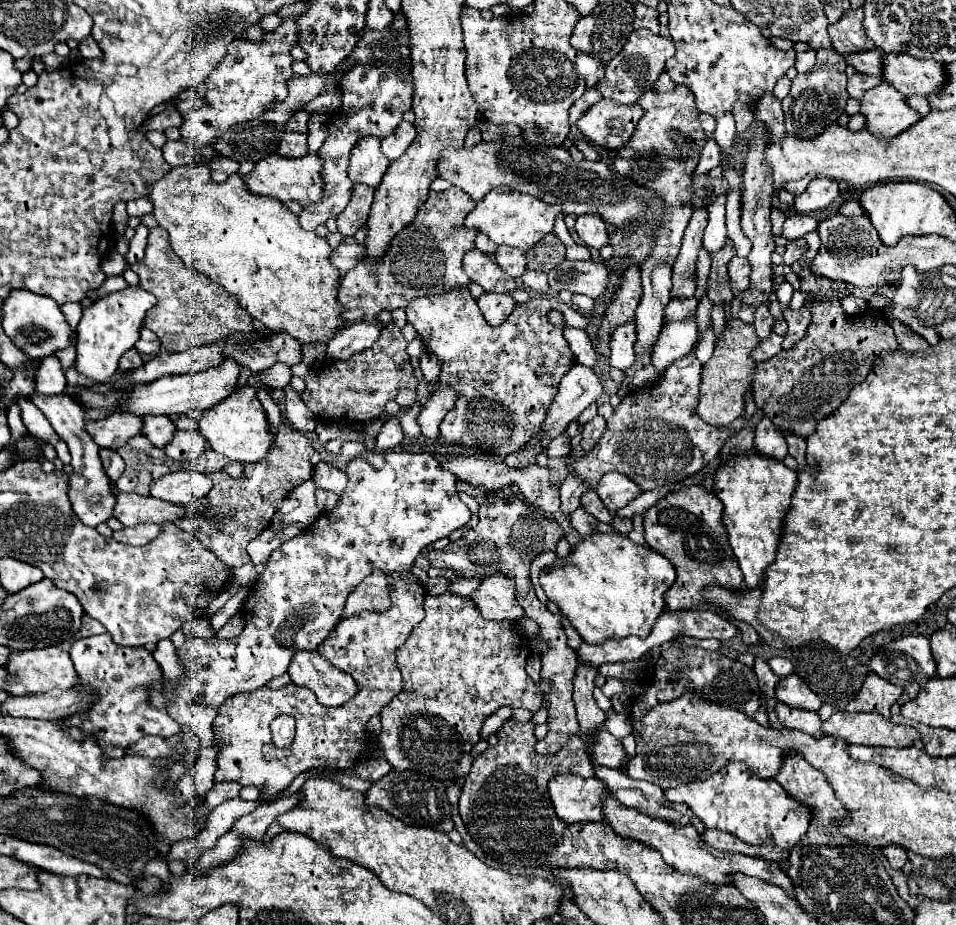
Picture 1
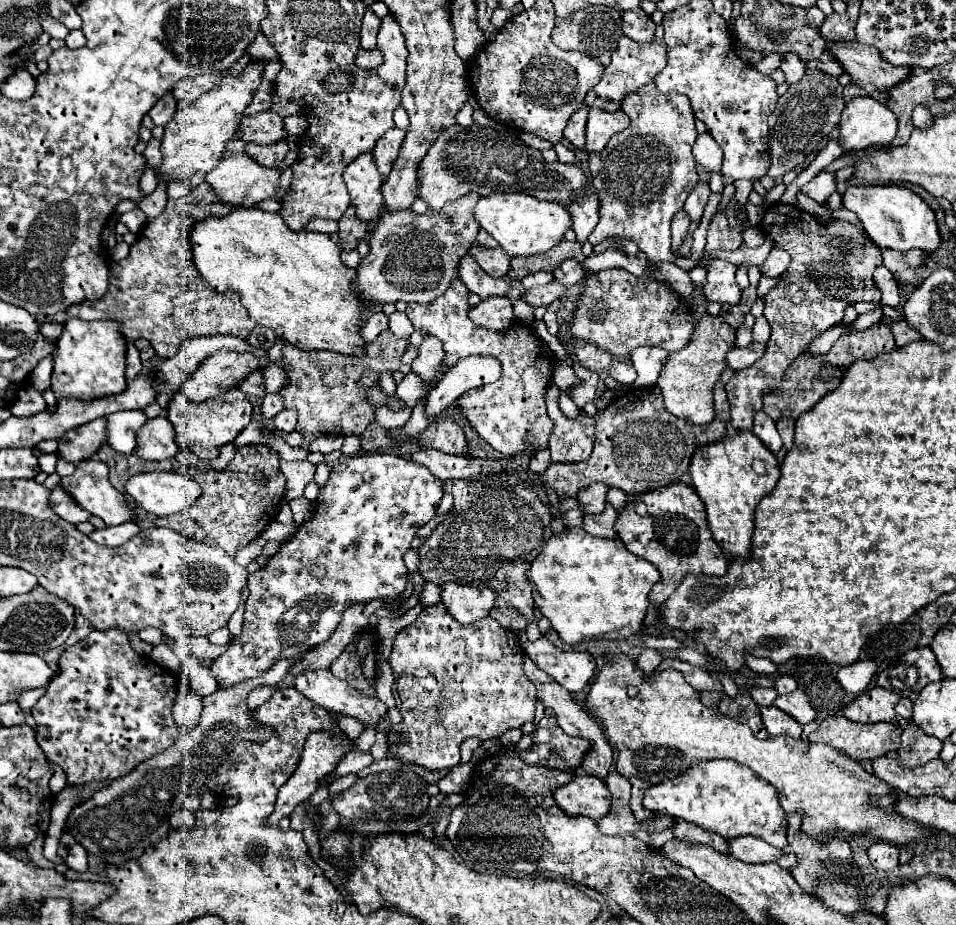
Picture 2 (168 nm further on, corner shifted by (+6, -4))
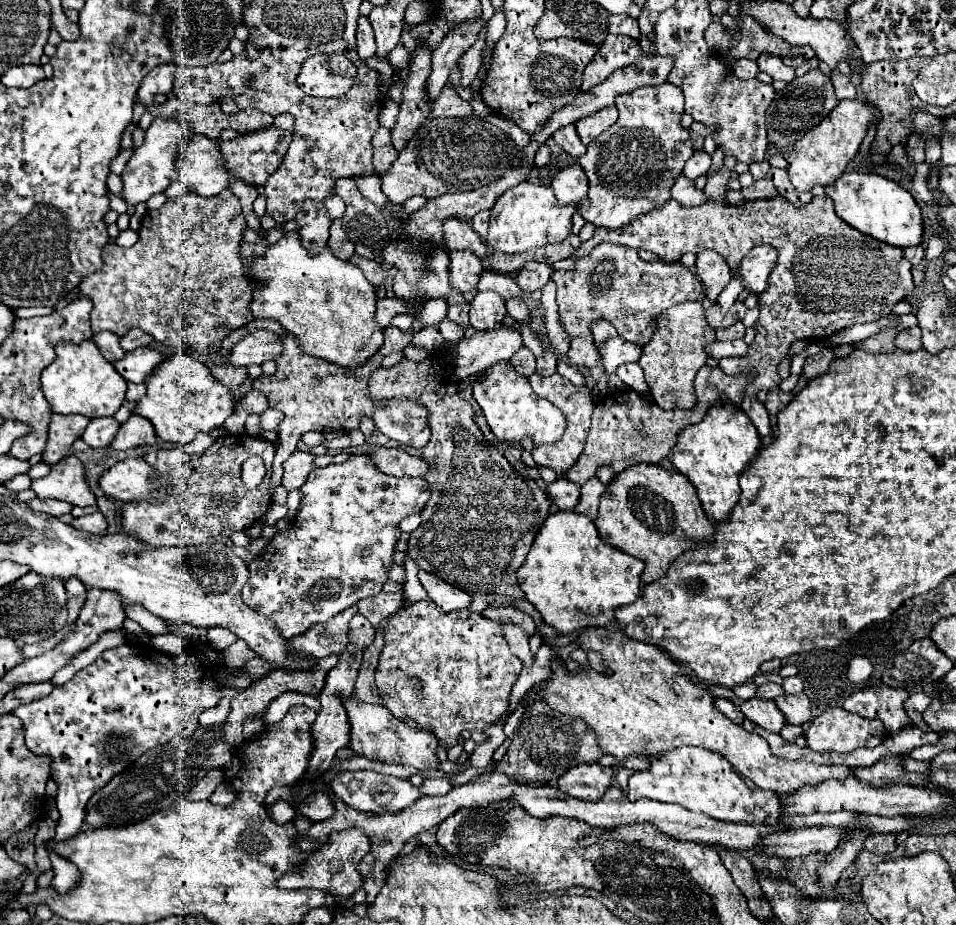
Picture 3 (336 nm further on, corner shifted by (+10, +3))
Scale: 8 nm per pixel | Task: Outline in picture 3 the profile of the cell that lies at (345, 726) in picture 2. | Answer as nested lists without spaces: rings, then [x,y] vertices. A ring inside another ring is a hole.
[[[281,694],[279,698],[275,698],[275,702],[271,702],[263,722],[279,722],[291,706],[307,706],[311,710],[319,710],[319,698],[311,698],[305,694]]]

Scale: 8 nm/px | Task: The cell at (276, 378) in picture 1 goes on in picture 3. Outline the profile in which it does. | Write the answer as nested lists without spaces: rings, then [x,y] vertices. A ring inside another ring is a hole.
[[[211,366],[211,374],[219,378],[229,390],[239,388],[247,380],[247,368],[243,366]]]

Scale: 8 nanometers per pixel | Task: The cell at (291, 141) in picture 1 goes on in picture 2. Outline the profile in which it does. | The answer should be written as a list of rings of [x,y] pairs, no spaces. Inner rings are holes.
[[[277,141],[273,145],[245,145],[245,153],[253,157],[263,167],[277,167],[289,151],[287,141]]]

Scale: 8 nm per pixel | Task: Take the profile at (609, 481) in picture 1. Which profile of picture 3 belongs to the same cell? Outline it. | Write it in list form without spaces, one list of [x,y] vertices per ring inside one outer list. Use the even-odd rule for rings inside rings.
[[[559,478],[557,482],[547,486],[547,494],[559,506],[559,510],[573,510],[579,502],[581,490],[579,490],[577,484],[573,484],[565,478]]]

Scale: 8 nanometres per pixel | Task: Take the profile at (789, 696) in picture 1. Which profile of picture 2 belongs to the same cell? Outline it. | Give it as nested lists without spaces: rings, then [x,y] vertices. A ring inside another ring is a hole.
[[[797,689],[795,693],[789,693],[789,695],[777,697],[773,705],[779,707],[781,711],[785,711],[787,715],[791,715],[801,725],[807,725],[815,719],[815,709],[811,707],[807,695],[801,689]]]

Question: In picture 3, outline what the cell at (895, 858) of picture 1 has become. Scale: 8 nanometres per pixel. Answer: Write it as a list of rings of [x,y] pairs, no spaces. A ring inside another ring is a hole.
[[[873,834],[865,840],[865,848],[877,856],[891,854],[895,850],[895,834]]]

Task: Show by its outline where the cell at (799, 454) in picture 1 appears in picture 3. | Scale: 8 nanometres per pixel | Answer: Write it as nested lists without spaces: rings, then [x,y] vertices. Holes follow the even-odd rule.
[[[775,388],[775,390],[771,390],[771,392],[767,394],[765,408],[767,408],[769,416],[771,416],[773,432],[775,432],[775,434],[777,434],[777,414],[779,414],[779,410],[783,410],[783,408],[789,404],[789,400],[791,400],[791,394],[785,394],[785,392],[779,390],[779,388]]]

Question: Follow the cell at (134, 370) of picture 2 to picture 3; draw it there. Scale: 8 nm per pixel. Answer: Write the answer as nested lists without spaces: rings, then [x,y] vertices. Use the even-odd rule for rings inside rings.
[[[101,332],[101,334],[95,334],[93,340],[95,340],[95,344],[99,346],[101,354],[107,358],[107,362],[113,364],[113,362],[117,362],[119,358],[123,358],[125,350],[123,350],[121,344],[119,344],[119,336],[115,336],[115,334],[111,334],[111,332]]]

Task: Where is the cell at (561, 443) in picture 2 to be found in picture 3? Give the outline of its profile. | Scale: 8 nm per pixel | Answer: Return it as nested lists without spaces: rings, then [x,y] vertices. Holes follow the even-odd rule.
[[[533,374],[533,376],[529,376],[529,384],[531,384],[531,388],[535,390],[537,396],[541,396],[545,400],[551,400],[565,414],[565,418],[567,418],[567,428],[565,428],[565,434],[563,434],[563,438],[559,442],[533,448],[533,452],[531,452],[533,454],[533,460],[539,466],[547,466],[547,468],[555,470],[557,474],[563,474],[563,472],[567,472],[577,462],[579,454],[585,448],[587,430],[589,430],[589,418],[591,418],[591,412],[593,412],[595,402],[593,402],[591,392],[587,388],[577,388],[577,386],[573,386],[569,380],[565,380],[559,374],[553,374],[553,376]]]

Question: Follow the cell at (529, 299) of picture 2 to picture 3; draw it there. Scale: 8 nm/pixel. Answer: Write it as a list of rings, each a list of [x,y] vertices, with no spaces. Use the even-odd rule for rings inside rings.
[[[485,268],[477,290],[493,290],[493,292],[501,294],[503,298],[531,298],[531,294],[525,294],[521,290],[521,286],[517,284],[517,280],[513,276],[497,272],[493,268]]]

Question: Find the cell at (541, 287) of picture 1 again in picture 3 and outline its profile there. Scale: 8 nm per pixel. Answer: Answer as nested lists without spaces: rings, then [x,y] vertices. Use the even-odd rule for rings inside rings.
[[[529,262],[525,264],[523,270],[519,270],[517,274],[517,282],[521,282],[519,286],[527,292],[533,292],[537,288],[543,288],[545,282],[553,276],[553,266],[543,264],[543,262]]]

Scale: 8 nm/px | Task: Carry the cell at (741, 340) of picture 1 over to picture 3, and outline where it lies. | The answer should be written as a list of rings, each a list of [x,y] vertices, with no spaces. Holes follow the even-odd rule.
[[[699,300],[671,306],[659,316],[659,328],[655,330],[649,344],[643,346],[643,354],[639,358],[639,366],[645,372],[645,382],[649,384],[653,400],[665,410],[675,408],[693,408],[695,406],[695,374],[707,362],[705,346],[707,342],[715,342],[715,330],[709,326],[705,318],[705,308]]]

